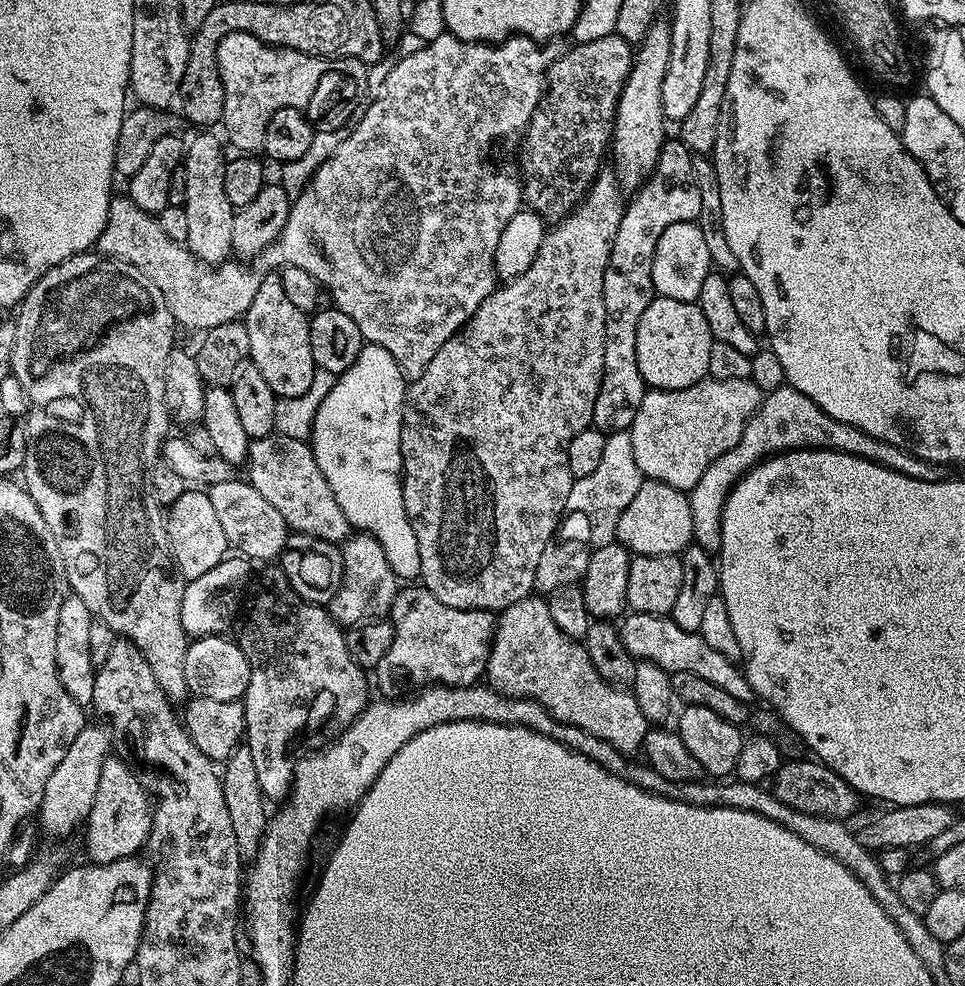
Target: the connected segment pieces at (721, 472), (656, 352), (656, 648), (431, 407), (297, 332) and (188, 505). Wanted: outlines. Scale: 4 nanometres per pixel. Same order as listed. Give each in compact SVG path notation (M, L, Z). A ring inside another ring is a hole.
M783 386L767 393L761 399L760 408L752 415L750 422L746 422L746 430L742 430L742 438L738 438L738 442L730 446L726 454L710 462L702 478L698 478L692 491L687 493L695 547L705 548L709 554L719 553L723 510L732 487L755 464L762 463L770 456L777 456L779 452L793 452L799 448L829 448L846 454L854 454L858 458L878 462L890 470L898 470L910 478L919 480L938 480L942 476L941 469L937 465L919 460L899 444L887 444L854 426L848 426L846 422L838 422L838 418L830 418L830 414L826 414L817 404L810 402L806 394Z
M656 296L638 322L638 370L649 389L686 390L708 376L714 341L699 303Z
M629 611L619 621L618 631L624 648L629 654L640 660L649 660L662 666L669 674L674 672L693 672L698 678L706 678L706 682L714 682L714 686L722 686L734 698L745 702L757 699L755 690L750 686L748 677L733 661L714 650L699 632L682 630L672 621L671 615L655 616L645 612Z
M602 170L594 178L594 182L590 186L590 190L585 194L583 200L567 213L559 221L557 228L549 227L544 234L542 246L538 246L538 254L534 258L534 262L530 266L530 270L526 270L518 278L501 283L495 292L490 293L482 302L482 306L478 306L478 310L468 319L467 324L447 340L442 346L442 350L438 350L438 354L434 354L434 358L430 358L430 366L420 368L418 374L420 377L416 381L407 385L404 393L404 425L400 433L400 456L402 457L402 475L404 477L404 501L406 502L406 514L410 518L410 526L414 526L414 534L418 538L418 546L420 553L425 562L437 560L440 563L440 568L444 572L449 572L458 583L464 584L467 580L476 580L481 576L484 580L496 579L498 583L505 584L506 587L512 588L516 584L517 597L523 598L533 591L532 583L534 582L535 567L538 566L541 546L549 543L557 535L562 517L566 512L566 498L570 498L570 490L572 489L573 476L570 474L570 466L568 465L568 447L570 446L570 438L574 438L574 434L582 434L582 430L586 430L592 424L592 415L594 414L594 402L598 398L598 390L602 382L602 374L604 373L604 363L602 357L606 350L606 306L604 305L604 295L602 294L602 282L606 274L606 266L610 258L610 250L614 242L614 234L618 230L618 226L622 222L622 214L626 207L626 196L622 191L619 182L616 181L615 171ZM512 539L521 540L520 545L512 544Z
M265 274L242 323L249 335L250 364L266 378L267 385L276 397L296 398L306 394L314 382L317 367L314 354L310 354L309 319L309 313L304 313L292 301L280 274Z
M184 490L166 512L168 541L172 562L185 581L202 577L208 570L218 566L229 555L230 545L222 525L218 522L209 493L204 490Z

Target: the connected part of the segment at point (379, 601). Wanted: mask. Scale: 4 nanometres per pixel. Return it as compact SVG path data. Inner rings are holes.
M352 534L342 544L344 553L344 577L340 589L326 607L337 624L345 629L355 629L373 620L387 617L392 611L392 603L398 591L398 577L390 570L386 553L373 536Z

